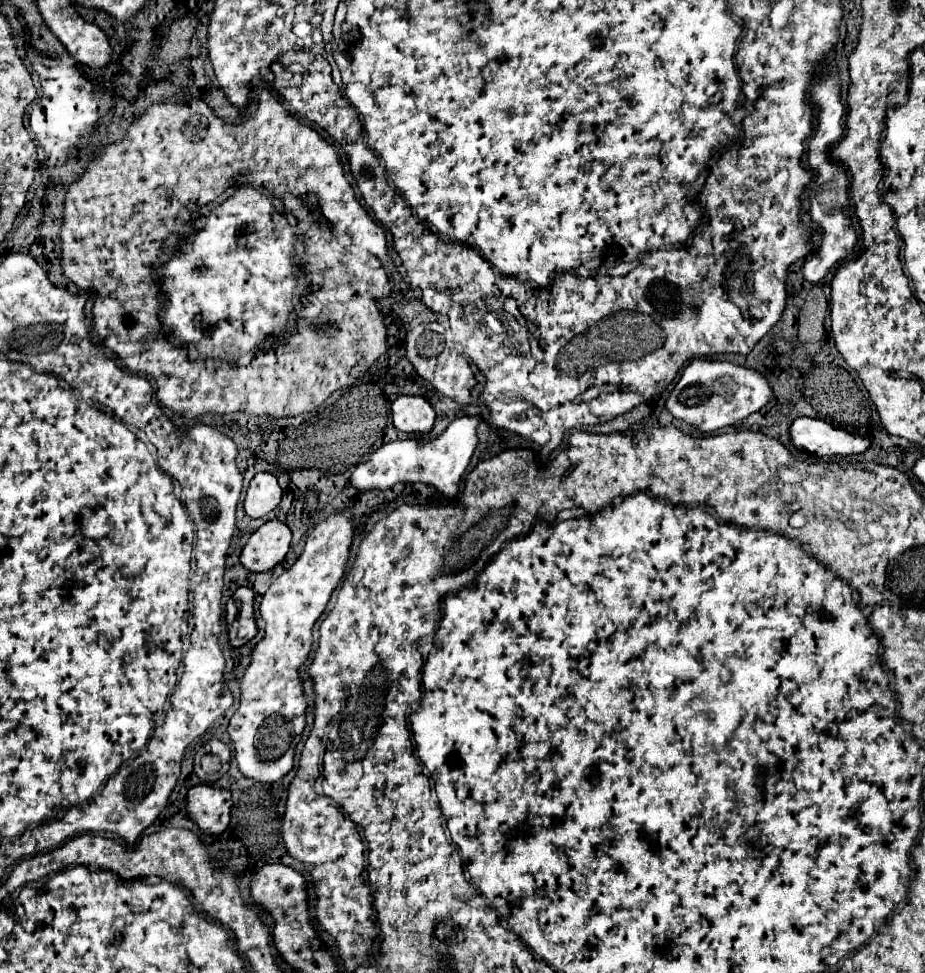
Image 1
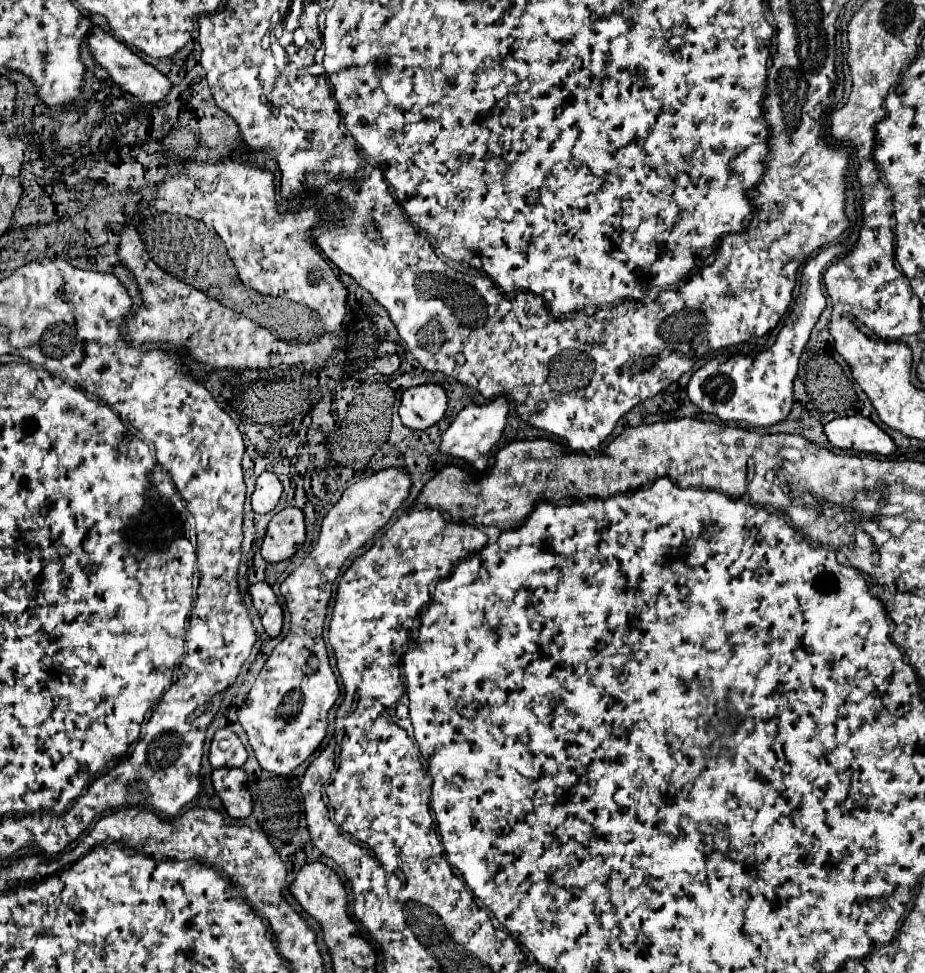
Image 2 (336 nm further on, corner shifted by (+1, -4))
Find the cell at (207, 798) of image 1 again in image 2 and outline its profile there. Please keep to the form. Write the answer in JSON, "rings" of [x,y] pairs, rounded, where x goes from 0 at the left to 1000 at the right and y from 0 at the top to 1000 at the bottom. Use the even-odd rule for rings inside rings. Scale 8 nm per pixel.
{"rings":[[[231,790],[229,807],[251,842],[264,842],[272,836],[272,819],[266,811],[266,794],[262,790]]]}

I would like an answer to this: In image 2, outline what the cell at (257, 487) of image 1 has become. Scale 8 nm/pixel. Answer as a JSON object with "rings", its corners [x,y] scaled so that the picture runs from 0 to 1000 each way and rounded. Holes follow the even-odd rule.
{"rings":[[[285,484],[279,494],[277,494],[277,503],[272,507],[272,523],[277,527],[290,527],[294,525],[305,509],[305,496],[301,494],[301,490],[292,484]]]}

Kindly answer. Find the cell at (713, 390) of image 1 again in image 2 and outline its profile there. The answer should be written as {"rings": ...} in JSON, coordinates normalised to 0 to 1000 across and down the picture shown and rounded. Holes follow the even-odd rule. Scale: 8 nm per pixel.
{"rings":[[[910,250],[906,254],[893,254],[882,264],[876,264],[871,268],[865,285],[865,291],[867,291],[865,303],[858,309],[856,320],[852,322],[850,332],[843,338],[835,359],[817,367],[804,365],[804,363],[785,363],[785,365],[772,367],[746,387],[744,408],[755,420],[759,420],[761,424],[774,427],[783,435],[804,433],[813,439],[830,439],[850,431],[856,418],[856,392],[863,381],[863,369],[874,353],[878,336],[882,334],[886,322],[893,316],[889,283],[893,274],[915,258],[917,254]]]}

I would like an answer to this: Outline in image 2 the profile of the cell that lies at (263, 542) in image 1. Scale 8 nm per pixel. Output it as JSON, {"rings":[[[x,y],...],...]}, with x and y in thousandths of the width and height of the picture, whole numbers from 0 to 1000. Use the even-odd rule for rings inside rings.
{"rings":[[[309,521],[298,527],[290,538],[288,552],[283,558],[283,572],[290,579],[301,579],[320,568],[326,562],[331,550],[329,527],[318,521]]]}

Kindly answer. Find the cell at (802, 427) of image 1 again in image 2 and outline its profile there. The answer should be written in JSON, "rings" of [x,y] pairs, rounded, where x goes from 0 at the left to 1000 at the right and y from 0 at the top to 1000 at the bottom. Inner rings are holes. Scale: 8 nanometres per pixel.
{"rings":[[[930,427],[906,429],[891,437],[891,445],[897,457],[906,461],[941,468],[962,468],[969,461],[966,453],[949,437]]]}

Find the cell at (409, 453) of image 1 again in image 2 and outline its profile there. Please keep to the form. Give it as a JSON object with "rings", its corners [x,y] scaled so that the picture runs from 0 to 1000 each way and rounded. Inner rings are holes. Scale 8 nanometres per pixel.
{"rings":[[[536,408],[534,412],[528,412],[523,416],[506,416],[502,418],[493,431],[486,435],[486,439],[478,445],[478,453],[474,464],[480,468],[497,470],[504,476],[508,476],[515,484],[523,484],[528,478],[528,468],[530,461],[536,457],[541,451],[545,439],[547,439],[547,429],[549,429],[549,412],[547,408]]]}

